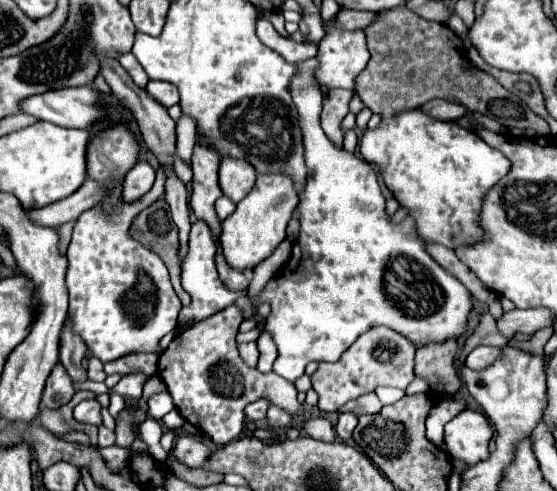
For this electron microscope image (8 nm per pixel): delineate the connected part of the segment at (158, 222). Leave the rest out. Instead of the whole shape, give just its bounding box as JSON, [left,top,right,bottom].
[130,207,180,287]

